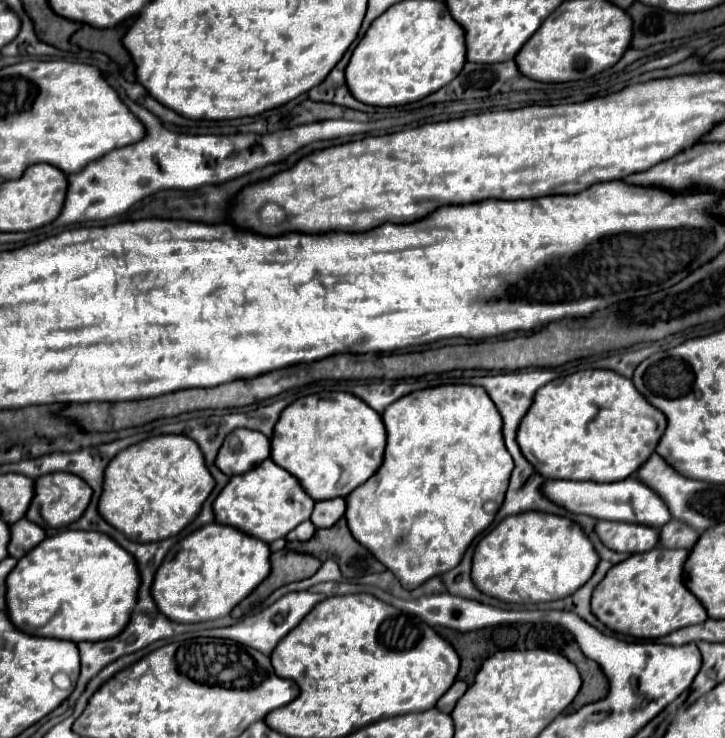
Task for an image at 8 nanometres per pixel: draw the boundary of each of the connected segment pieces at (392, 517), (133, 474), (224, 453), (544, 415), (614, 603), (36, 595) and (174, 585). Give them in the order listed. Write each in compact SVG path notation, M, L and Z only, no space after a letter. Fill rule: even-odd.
M442 384L416 390L392 402L382 420L388 432L384 462L378 472L346 496L346 520L352 536L366 546L406 590L414 590L434 576L442 576L460 564L472 540L484 532L496 514L486 512L486 504L502 506L506 484L514 470L514 460L502 440L502 418L494 402L482 388L470 384Z
M182 434L152 436L122 450L108 464L98 512L134 542L160 542L182 532L200 514L214 486L216 480L192 438Z
M236 428L232 430L216 458L216 466L226 476L236 476L242 472L250 472L254 464L262 464L270 456L270 440L256 430Z
M580 370L564 378L556 378L542 386L530 410L520 422L518 444L522 454L546 480L592 480L616 482L638 472L638 468L656 450L668 420L654 408L632 384L614 370Z
M656 546L650 552L632 554L624 562L610 568L606 578L592 594L592 612L614 632L636 638L660 638L690 624L708 620L704 606L684 586L682 570L688 550L670 550Z
M64 530L64 532L56 534L56 536L50 536L50 538L42 540L42 544L38 544L38 546L32 548L24 558L20 558L18 564L16 564L16 568L10 572L10 576L8 576L8 594L6 594L8 616L10 616L12 624L14 624L20 632L26 632L26 634L30 634L30 636L50 636L50 638L70 640L70 642L106 640L106 638L118 636L118 632L122 632L122 628L126 628L126 620L130 618L130 608L134 608L134 604L136 604L136 600L138 600L138 588L140 588L138 564L136 564L136 560L130 556L130 552L126 552L116 540L112 540L110 536L106 536L106 534L102 534L102 532Z
M206 524L182 538L158 568L152 598L158 610L174 622L208 622L224 618L270 574L270 546L242 530Z

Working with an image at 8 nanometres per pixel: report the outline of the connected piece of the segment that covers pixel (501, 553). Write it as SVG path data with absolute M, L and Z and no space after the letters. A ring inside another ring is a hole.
M522 512L506 516L474 548L472 580L476 588L512 604L538 604L574 594L598 566L598 552L582 526L566 516Z

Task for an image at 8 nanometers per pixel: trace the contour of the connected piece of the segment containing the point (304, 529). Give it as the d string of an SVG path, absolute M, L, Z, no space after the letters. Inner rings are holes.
M308 520L308 522L302 522L298 528L292 530L288 536L288 540L299 540L299 541L306 541L312 538L312 534L316 532L316 528L312 526L312 522Z

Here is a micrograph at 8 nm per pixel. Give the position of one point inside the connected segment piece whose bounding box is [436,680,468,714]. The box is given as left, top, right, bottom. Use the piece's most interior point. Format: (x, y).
(448, 701)

